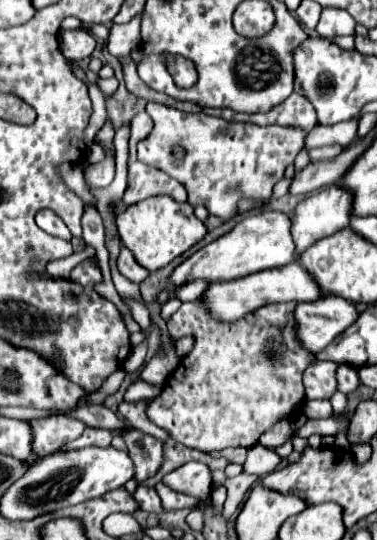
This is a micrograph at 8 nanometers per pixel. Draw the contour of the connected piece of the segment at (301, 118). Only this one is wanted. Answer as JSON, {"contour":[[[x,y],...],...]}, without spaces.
{"contour":[[[292,94],[284,104],[276,106],[266,114],[238,114],[240,122],[252,124],[280,124],[280,126],[300,126],[310,132],[316,126],[316,110],[308,104],[308,98],[302,94]]]}

